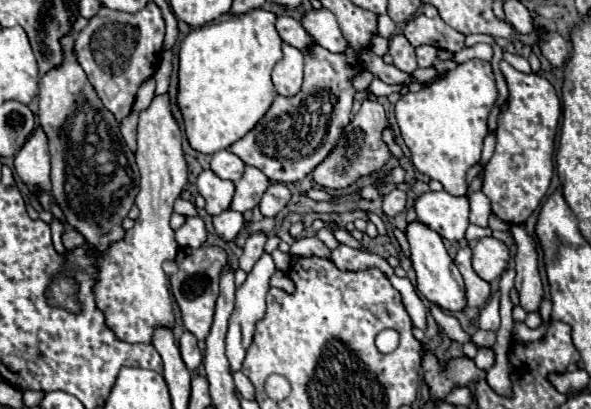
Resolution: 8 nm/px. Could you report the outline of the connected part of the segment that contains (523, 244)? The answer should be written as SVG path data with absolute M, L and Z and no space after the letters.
M525 224L511 226L511 234L517 242L517 254L515 254L515 288L521 298L521 306L527 312L539 310L539 302L543 298L543 284L539 276L539 252L537 252L537 240L527 232Z

